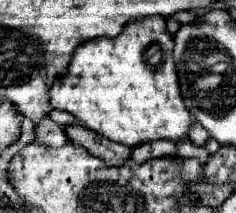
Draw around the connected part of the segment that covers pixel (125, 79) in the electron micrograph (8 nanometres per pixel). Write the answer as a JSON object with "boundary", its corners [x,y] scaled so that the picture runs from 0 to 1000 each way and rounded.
{"boundary":[[[631,75],[631,94],[581,94],[496,169],[496,188],[377,188],[326,216],[284,357],[216,413],[216,488],[250,516],[301,526],[335,582],[462,638],[547,695],[657,657],[792,657],[818,545],[775,488],[758,423],[758,357],[733,291],[733,169],[708,150],[691,75]]]}

